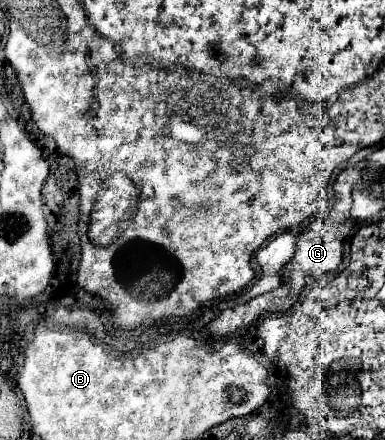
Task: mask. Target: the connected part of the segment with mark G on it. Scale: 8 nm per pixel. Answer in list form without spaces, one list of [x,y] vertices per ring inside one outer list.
[[[366,161],[358,163],[358,167],[348,167],[346,171],[342,171],[336,179],[334,191],[336,191],[336,201],[334,207],[330,207],[332,213],[332,221],[314,221],[304,233],[300,233],[296,237],[296,251],[294,257],[284,265],[284,269],[292,269],[292,271],[302,271],[306,277],[310,279],[318,279],[322,275],[334,273],[340,263],[342,263],[342,241],[346,241],[346,237],[352,233],[352,229],[356,227],[356,221],[350,217],[350,207],[352,207],[352,189],[354,187],[362,187],[362,177],[360,171],[362,167],[366,167]]]

